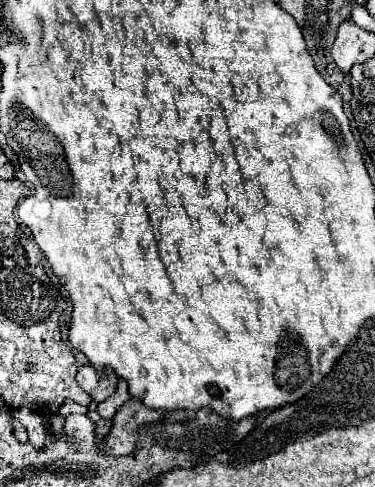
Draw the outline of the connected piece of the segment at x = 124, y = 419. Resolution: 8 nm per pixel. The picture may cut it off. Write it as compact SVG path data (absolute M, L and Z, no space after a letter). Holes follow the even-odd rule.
M129 400L127 404L123 404L117 410L117 414L113 418L111 432L97 446L99 454L111 456L111 458L133 456L135 450L137 450L137 440L139 440L141 426L143 424L153 424L161 418L163 418L163 412L143 408L143 404L139 404L139 400ZM135 434L137 434L137 438L135 438Z

